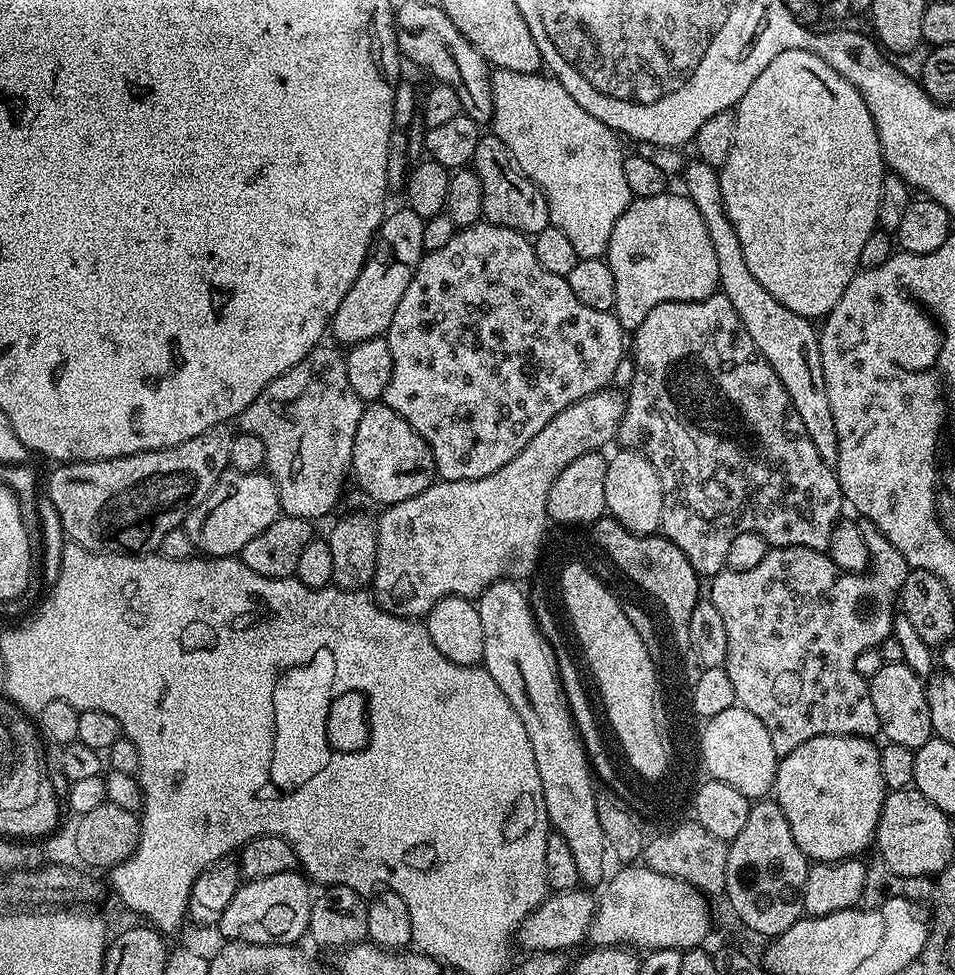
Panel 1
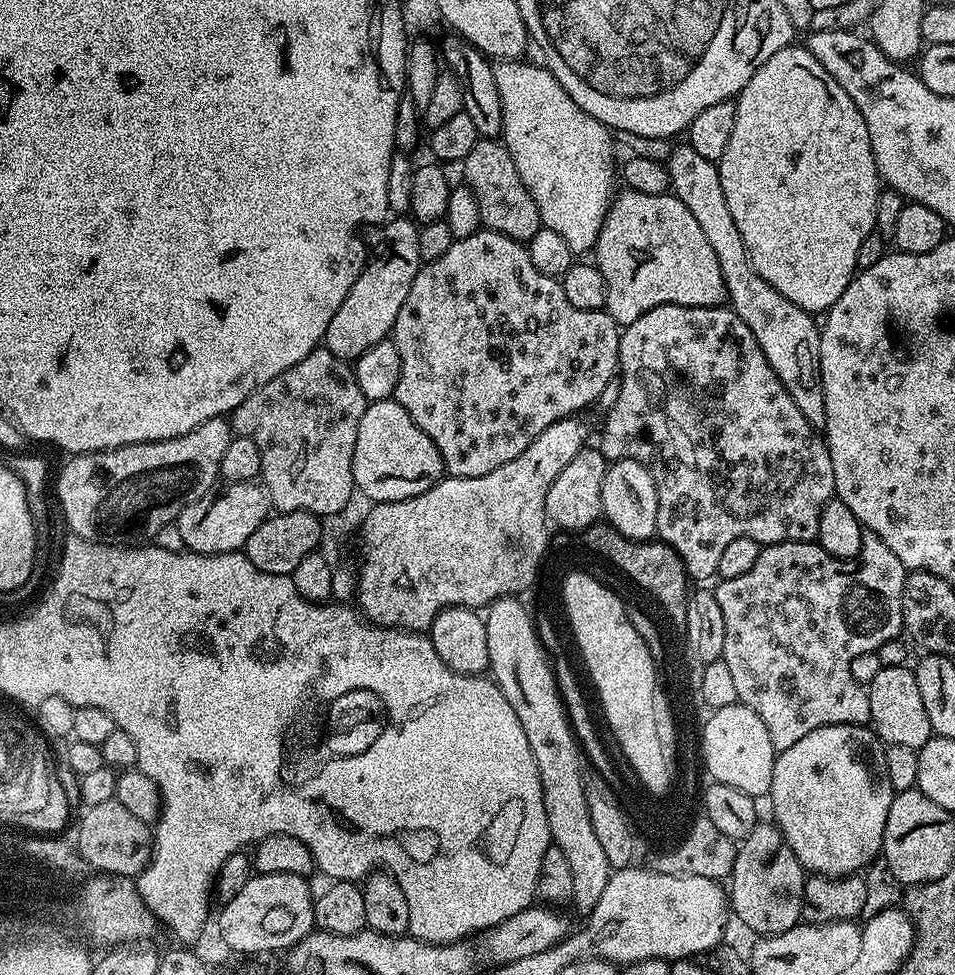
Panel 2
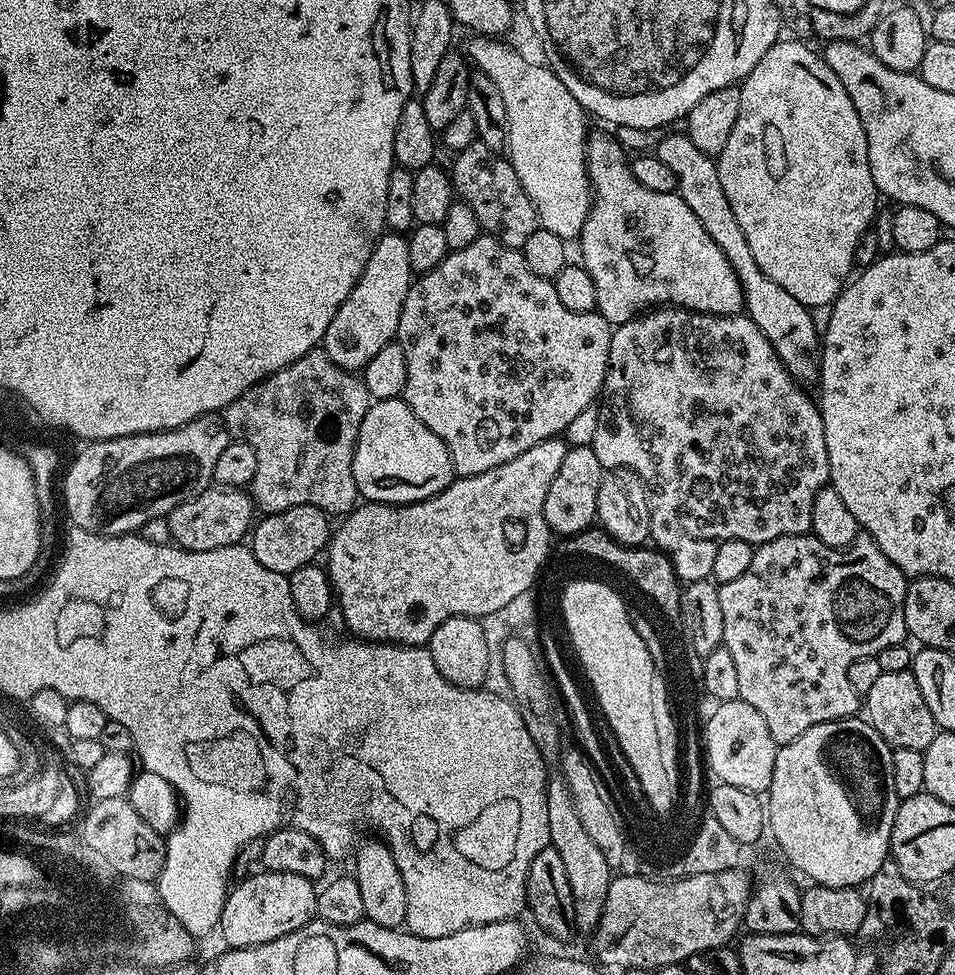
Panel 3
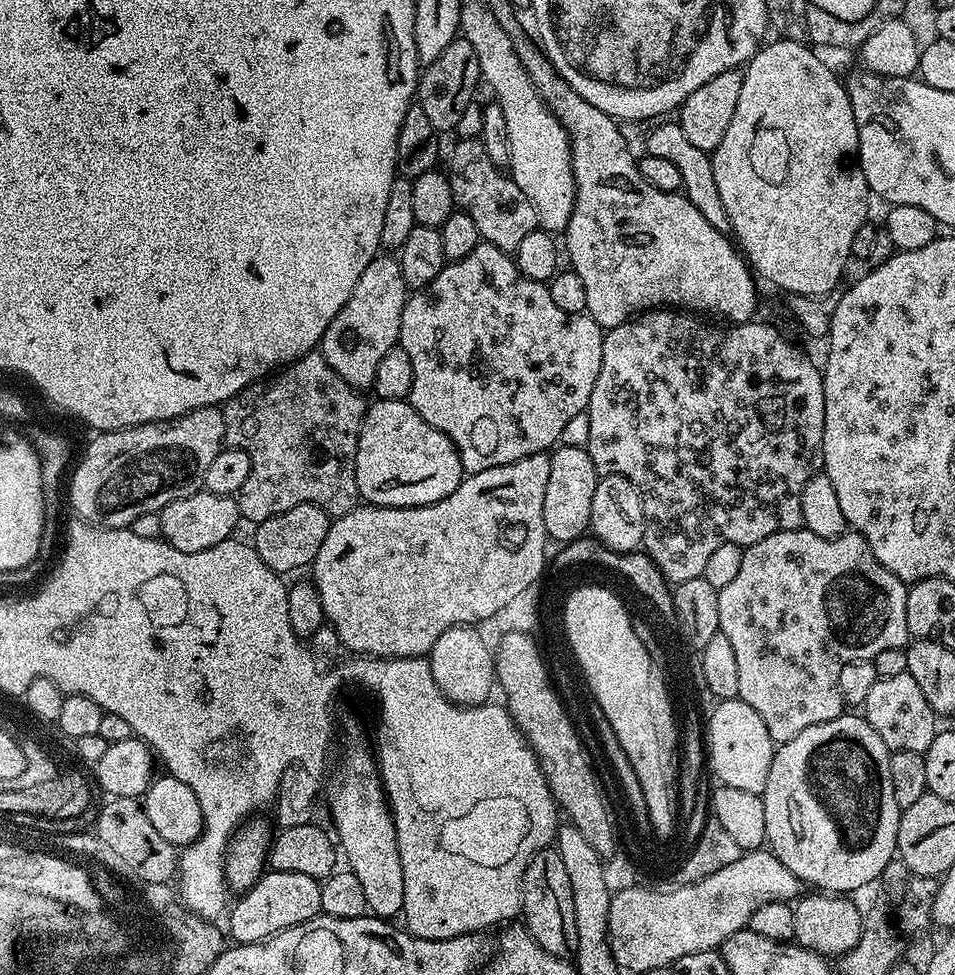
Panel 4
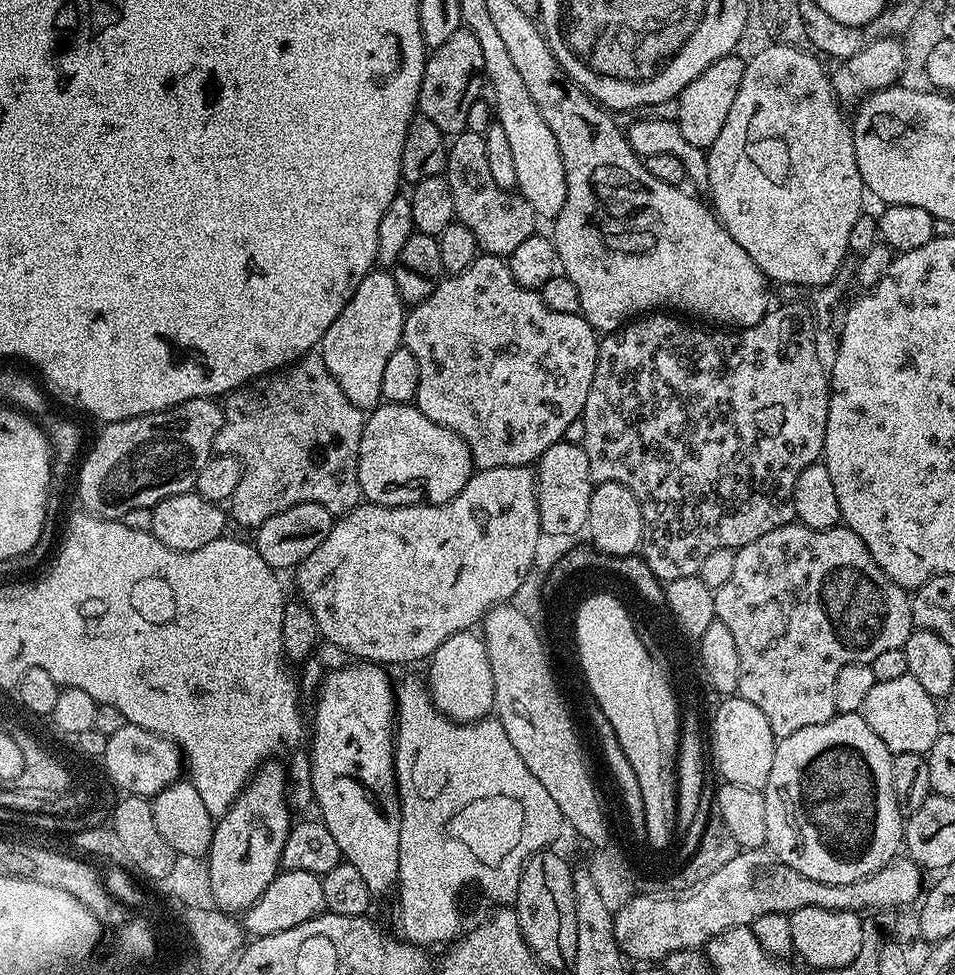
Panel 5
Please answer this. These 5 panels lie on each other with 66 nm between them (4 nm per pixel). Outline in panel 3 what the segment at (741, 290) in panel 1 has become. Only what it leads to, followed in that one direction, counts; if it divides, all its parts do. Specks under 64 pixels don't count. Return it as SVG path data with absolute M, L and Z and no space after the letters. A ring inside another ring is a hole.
M669 131L657 142L654 154L674 170L676 192L694 210L698 222L706 229L706 234L718 242L718 250L726 254L726 262L738 274L738 282L742 286L744 295L744 312L766 334L770 346L778 354L782 366L790 373L793 380L805 390L812 390L820 383L820 354L822 351L822 336L818 331L818 324L812 321L813 313L794 294L782 290L778 282L766 278L762 274L762 266L754 259L749 244L746 243L746 234L742 234L742 226L738 226L738 218L734 218L734 210L730 210L730 202L726 202L726 190L722 190L722 178L718 178L716 160L702 154L694 142L683 131Z

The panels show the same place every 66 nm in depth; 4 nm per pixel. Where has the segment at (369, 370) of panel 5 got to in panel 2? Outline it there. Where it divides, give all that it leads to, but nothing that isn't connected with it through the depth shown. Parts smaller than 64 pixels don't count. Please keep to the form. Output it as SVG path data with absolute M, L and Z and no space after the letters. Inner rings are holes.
M392 218L379 232L380 245L376 252L374 248L369 255L354 286L350 286L350 294L342 298L342 306L338 306L338 314L330 318L330 326L322 341L323 347L349 362L355 362L362 354L366 354L366 350L370 350L370 346L391 337L398 310L402 310L402 302L406 302L406 294L410 294L410 286L414 286L414 278L422 267L417 221L411 218Z

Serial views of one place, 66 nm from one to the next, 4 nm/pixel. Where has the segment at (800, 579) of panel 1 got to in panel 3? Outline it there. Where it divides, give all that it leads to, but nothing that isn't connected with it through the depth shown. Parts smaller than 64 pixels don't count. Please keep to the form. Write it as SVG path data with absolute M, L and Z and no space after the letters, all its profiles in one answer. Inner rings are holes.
M809 534L774 538L765 544L755 545L755 549L754 558L750 558L750 567L740 577L734 578L734 582L719 585L718 603L722 606L722 630L724 631L722 647L730 650L730 658L734 658L740 699L754 706L758 714L762 714L766 727L770 729L770 738L774 738L774 742L779 746L794 742L794 738L798 738L798 734L806 734L810 726L818 726L822 722L831 720L846 720L855 717L861 711L862 696L854 690L854 686L850 686L849 668L858 658L876 656L886 646L905 643L908 631L904 621L904 599L908 580L903 570L894 566L894 562L890 562L890 558L882 554L882 550L867 534L858 535L856 541L849 544L847 548L831 548L816 536Z

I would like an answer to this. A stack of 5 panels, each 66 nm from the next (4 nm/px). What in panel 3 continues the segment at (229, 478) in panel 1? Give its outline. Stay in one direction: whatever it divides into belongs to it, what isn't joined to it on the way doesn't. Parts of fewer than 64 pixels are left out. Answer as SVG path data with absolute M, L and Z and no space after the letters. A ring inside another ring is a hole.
M210 486L202 494L182 502L167 516L171 543L185 552L218 550L222 546L241 543L253 527L252 512L254 513L254 501L247 491Z

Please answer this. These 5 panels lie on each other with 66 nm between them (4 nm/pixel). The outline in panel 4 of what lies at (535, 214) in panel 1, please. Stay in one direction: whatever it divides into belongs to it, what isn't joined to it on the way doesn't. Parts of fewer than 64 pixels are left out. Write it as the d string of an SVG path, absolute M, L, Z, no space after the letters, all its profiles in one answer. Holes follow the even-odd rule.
M479 138L457 139L455 143L448 156L446 175L456 208L474 218L474 226L478 226L478 234L483 243L498 246L509 254L515 253L516 248L522 246L522 238L538 228L530 198L526 198L526 194L518 190L505 169L490 162L490 154L486 154L486 146L482 146Z

